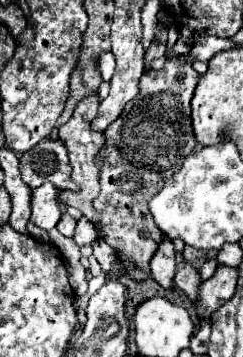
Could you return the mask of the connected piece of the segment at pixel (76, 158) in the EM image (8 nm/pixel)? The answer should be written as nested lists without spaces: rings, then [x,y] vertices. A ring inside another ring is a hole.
[[[91,94],[89,98],[85,98],[85,100],[81,100],[79,104],[77,104],[77,108],[75,108],[75,112],[73,112],[73,116],[71,116],[71,120],[65,124],[65,126],[61,126],[59,128],[59,138],[65,142],[65,146],[69,148],[69,154],[71,154],[71,168],[73,168],[73,172],[71,172],[71,178],[73,178],[73,182],[75,184],[79,184],[79,190],[77,192],[71,192],[71,190],[63,190],[63,192],[59,192],[59,202],[61,204],[65,204],[65,206],[73,206],[73,208],[77,208],[77,210],[81,210],[83,212],[83,216],[95,226],[95,230],[97,230],[97,236],[99,238],[103,238],[103,234],[101,234],[101,228],[97,226],[97,214],[95,214],[95,210],[93,210],[93,200],[97,198],[97,194],[99,194],[99,166],[97,166],[97,154],[101,152],[101,148],[103,148],[103,134],[101,132],[93,132],[91,130],[91,120],[95,118],[95,114],[97,114],[97,106],[99,106],[99,100],[97,100],[97,94]]]

